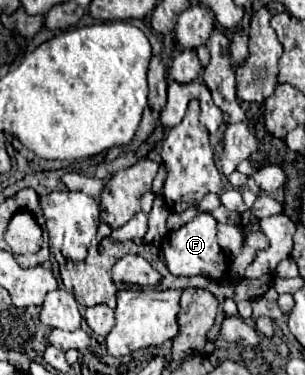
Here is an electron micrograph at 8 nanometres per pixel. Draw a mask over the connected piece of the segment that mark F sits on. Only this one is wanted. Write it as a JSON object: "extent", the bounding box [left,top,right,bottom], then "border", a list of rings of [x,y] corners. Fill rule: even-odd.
{"extent":[162,214,228,282],"border":[[[198,214],[178,232],[176,230],[168,232],[166,238],[162,240],[162,252],[168,270],[176,276],[206,276],[218,282],[228,274],[228,260],[216,242],[216,220],[212,214]]]}

